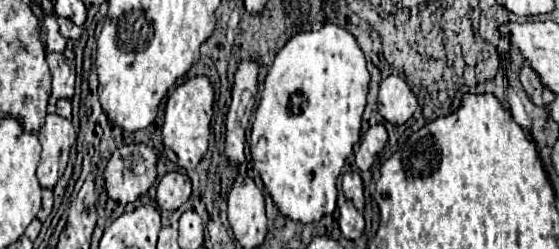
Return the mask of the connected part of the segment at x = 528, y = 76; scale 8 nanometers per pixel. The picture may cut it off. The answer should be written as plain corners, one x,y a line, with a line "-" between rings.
524,65
522,71
520,71
520,83
524,85
524,91
534,99
534,95
538,97
538,93
542,95
542,83
540,83
540,77
538,73
534,73
534,69
530,69
530,65

